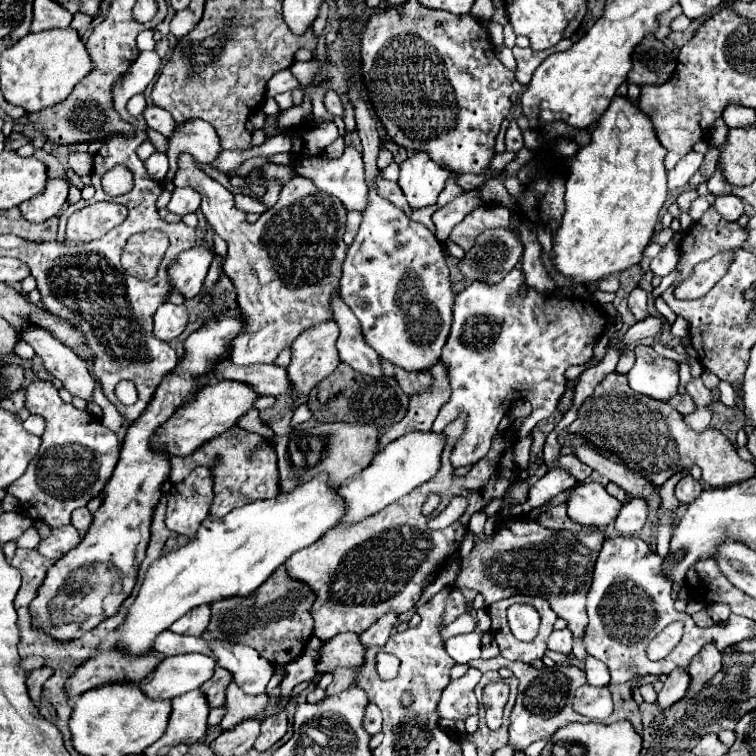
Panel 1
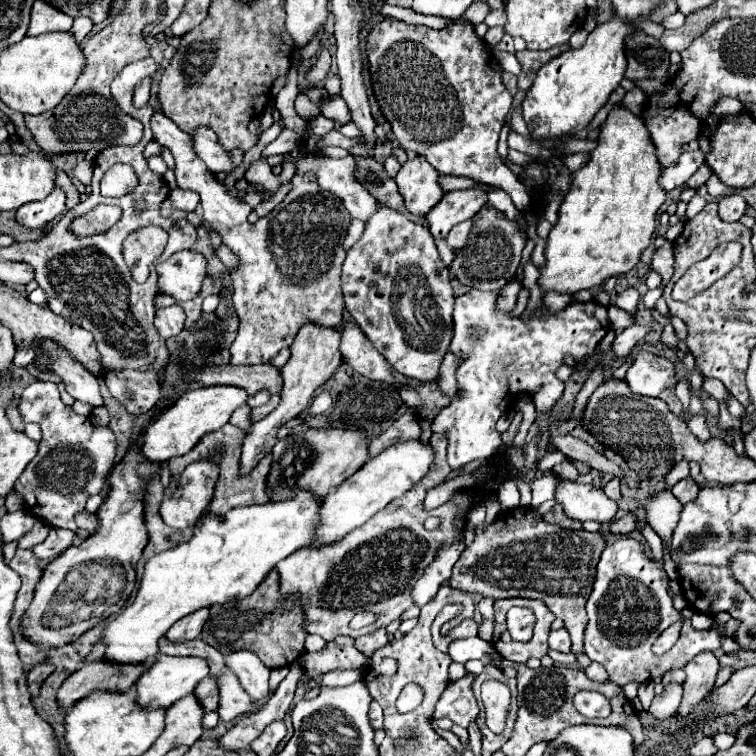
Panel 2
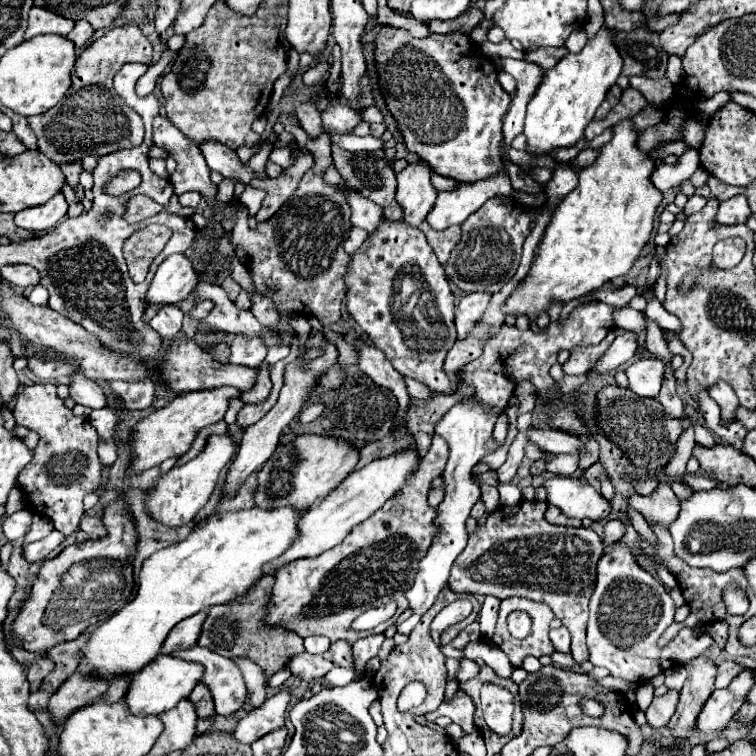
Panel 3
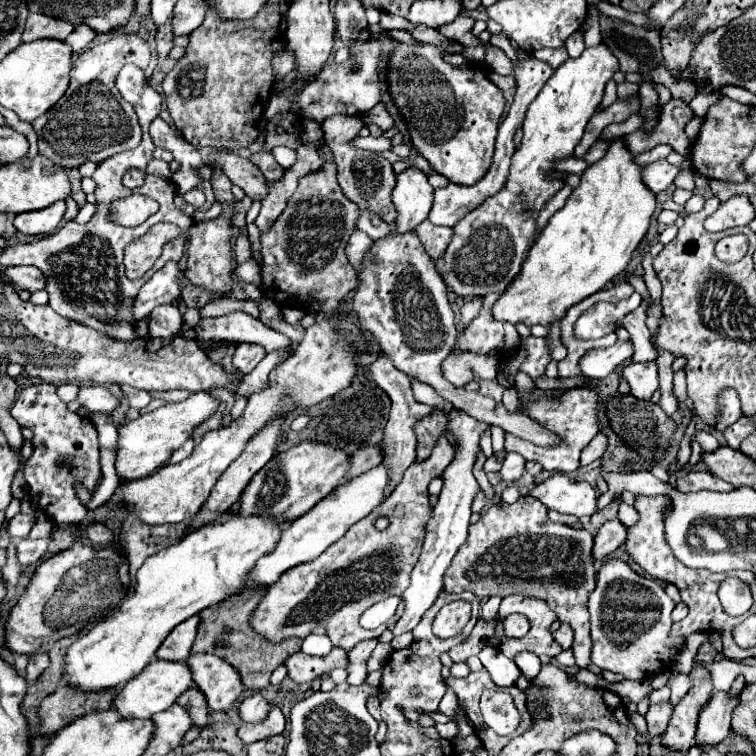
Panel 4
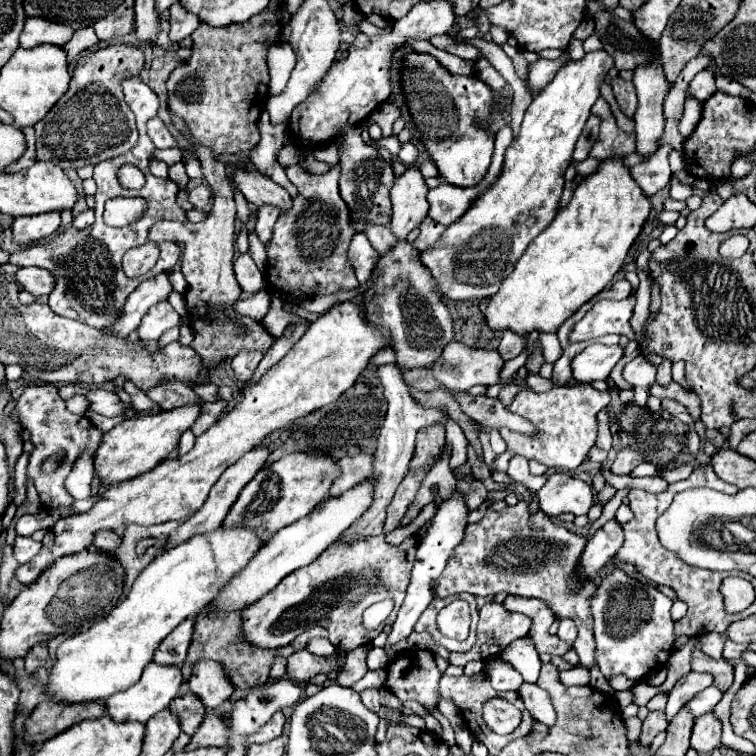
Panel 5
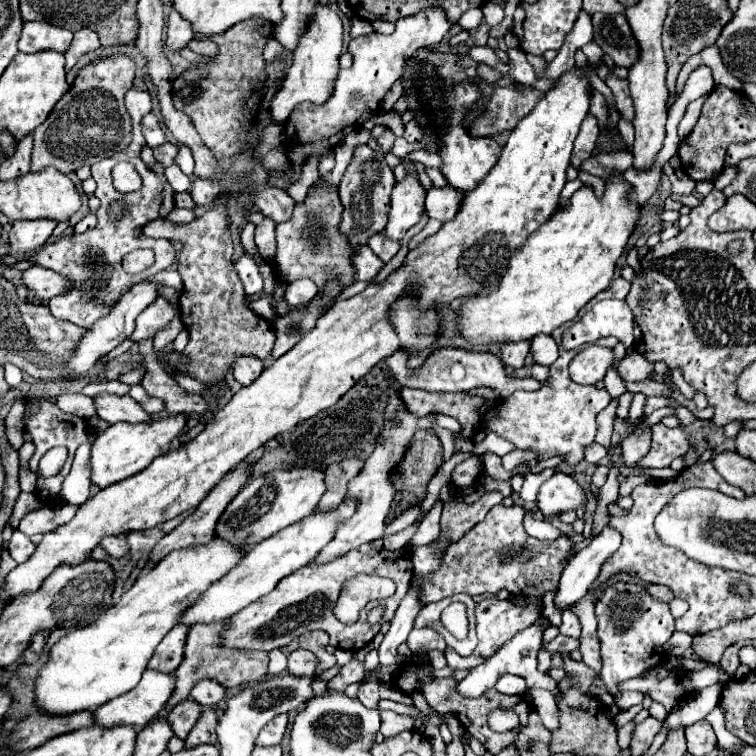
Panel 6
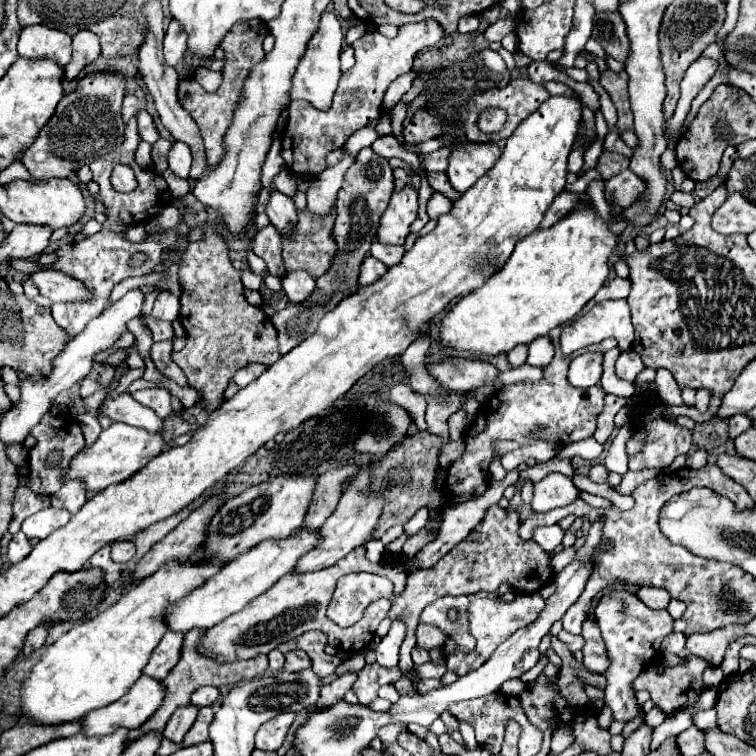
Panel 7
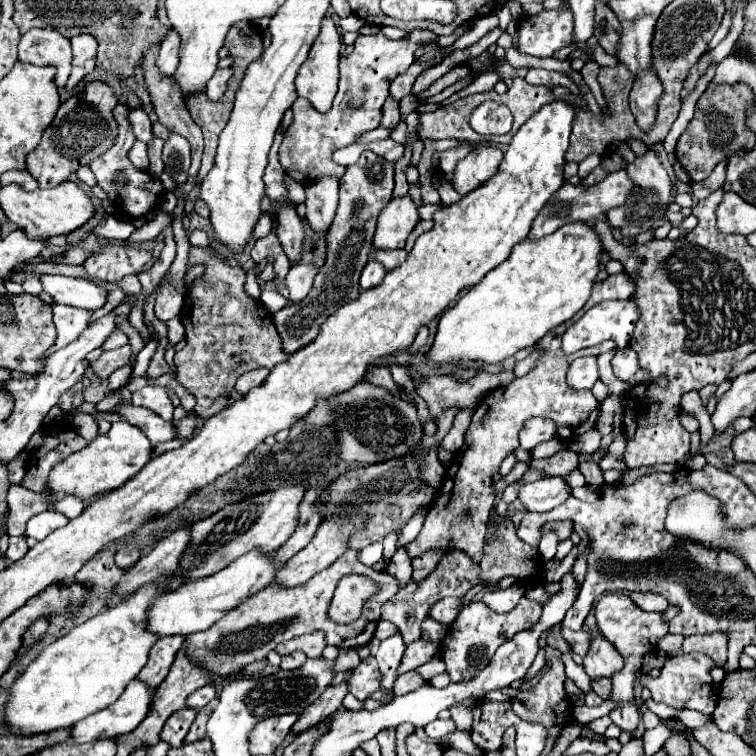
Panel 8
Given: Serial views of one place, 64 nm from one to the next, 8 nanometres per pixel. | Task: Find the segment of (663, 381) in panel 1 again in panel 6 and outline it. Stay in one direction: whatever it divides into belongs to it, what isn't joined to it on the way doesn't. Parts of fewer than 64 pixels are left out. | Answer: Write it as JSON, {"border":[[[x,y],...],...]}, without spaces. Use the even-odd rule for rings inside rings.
{"border":[[[638,352],[622,358],[620,364],[618,364],[618,374],[626,382],[644,380],[644,378],[648,378],[652,374],[652,370],[654,370],[654,366],[648,364],[648,360],[644,360],[644,356],[640,356]],[[636,393],[631,403],[628,419],[630,421],[637,421],[644,415],[643,409],[646,403],[646,396],[642,393]]]}

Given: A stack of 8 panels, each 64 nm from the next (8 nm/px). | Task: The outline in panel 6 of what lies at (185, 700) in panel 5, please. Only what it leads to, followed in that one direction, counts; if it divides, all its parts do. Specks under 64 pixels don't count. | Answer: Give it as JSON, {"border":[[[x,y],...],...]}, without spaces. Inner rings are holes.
{"border":[[[188,698],[184,704],[178,704],[168,716],[168,724],[172,726],[174,736],[184,740],[192,730],[192,726],[196,724],[196,720],[200,718],[200,712],[202,712],[202,706],[196,704],[192,698]]]}

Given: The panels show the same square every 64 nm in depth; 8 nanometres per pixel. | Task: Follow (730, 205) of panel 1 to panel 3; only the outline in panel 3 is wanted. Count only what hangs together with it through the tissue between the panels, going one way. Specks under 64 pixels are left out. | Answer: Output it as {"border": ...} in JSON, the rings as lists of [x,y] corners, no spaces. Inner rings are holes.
{"border":[[[734,196],[726,202],[720,202],[720,208],[716,212],[716,224],[744,224],[748,220],[748,216],[752,214],[746,196]]]}

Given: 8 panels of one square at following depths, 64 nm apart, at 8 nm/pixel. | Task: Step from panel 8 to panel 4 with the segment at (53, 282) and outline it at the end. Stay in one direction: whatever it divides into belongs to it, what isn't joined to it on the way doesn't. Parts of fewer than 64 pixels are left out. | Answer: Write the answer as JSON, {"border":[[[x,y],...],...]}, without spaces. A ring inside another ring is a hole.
{"border":[[[34,266],[6,268],[4,274],[12,280],[12,284],[16,284],[18,288],[28,290],[28,292],[36,292],[36,290],[44,290],[46,288],[46,276]]]}

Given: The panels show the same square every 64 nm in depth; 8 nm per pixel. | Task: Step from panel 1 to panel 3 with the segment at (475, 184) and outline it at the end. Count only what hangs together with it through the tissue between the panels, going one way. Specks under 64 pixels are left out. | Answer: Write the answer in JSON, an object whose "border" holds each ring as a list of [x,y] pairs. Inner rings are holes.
{"border":[[[432,172],[432,184],[434,184],[434,188],[436,188],[436,190],[452,190],[458,182],[456,182],[456,180],[452,180],[452,178],[444,178],[444,176],[440,176],[440,174]]]}

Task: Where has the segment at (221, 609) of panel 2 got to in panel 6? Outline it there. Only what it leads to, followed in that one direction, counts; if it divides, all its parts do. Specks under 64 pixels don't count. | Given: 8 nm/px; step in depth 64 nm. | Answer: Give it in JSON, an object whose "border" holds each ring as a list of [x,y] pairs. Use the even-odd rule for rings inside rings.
{"border":[[[224,622],[220,624],[196,624],[190,628],[188,632],[188,640],[186,640],[186,648],[184,648],[184,660],[182,664],[174,670],[176,676],[176,686],[174,692],[170,696],[170,700],[166,702],[164,710],[158,714],[158,720],[166,720],[168,712],[184,702],[192,690],[192,686],[204,678],[210,678],[216,682],[220,682],[224,688],[238,688],[238,686],[248,686],[248,684],[258,684],[260,680],[266,678],[268,672],[268,654],[266,652],[236,652],[236,650],[228,650],[228,648],[220,648],[218,638],[220,632],[224,630]]]}

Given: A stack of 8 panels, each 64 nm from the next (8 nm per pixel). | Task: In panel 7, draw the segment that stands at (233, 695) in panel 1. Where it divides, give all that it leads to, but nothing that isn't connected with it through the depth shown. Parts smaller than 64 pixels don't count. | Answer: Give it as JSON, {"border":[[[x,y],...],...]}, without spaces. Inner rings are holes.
{"border":[[[202,686],[202,688],[198,688],[198,690],[192,694],[190,704],[198,706],[198,708],[202,708],[202,706],[212,706],[212,704],[218,700],[218,696],[220,696],[220,690],[218,690],[218,688],[214,688],[214,686]]]}

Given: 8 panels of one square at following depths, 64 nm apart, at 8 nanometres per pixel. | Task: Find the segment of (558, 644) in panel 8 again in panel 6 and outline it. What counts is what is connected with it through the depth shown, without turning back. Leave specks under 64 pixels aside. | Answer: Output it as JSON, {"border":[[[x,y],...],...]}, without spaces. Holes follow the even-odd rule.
{"border":[[[560,654],[564,660],[564,672],[566,678],[558,682],[558,690],[566,692],[570,688],[580,688],[583,693],[588,692],[588,688],[598,680],[598,672],[592,668],[586,668],[584,662],[576,662],[570,658],[570,654]]]}

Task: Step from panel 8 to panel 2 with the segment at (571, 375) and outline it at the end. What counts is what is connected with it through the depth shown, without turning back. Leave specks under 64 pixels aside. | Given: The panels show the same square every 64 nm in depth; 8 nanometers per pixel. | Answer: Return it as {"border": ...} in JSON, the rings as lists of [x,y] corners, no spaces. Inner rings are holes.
{"border":[[[634,324],[634,326],[626,328],[622,334],[616,336],[616,340],[612,344],[614,356],[620,358],[620,360],[628,358],[632,354],[632,350],[634,350],[636,342],[640,342],[648,332],[650,332],[650,328],[648,326],[642,326],[642,324]]]}

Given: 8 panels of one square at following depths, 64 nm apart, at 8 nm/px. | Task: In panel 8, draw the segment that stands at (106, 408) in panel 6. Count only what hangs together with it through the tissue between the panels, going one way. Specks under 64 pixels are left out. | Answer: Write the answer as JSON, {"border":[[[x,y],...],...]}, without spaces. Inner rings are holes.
{"border":[[[124,402],[118,408],[118,414],[122,418],[126,418],[126,422],[130,422],[132,426],[140,428],[146,434],[146,438],[152,442],[152,446],[176,438],[174,426],[170,422],[164,422],[156,412],[152,412],[148,408],[140,408],[130,402]]]}

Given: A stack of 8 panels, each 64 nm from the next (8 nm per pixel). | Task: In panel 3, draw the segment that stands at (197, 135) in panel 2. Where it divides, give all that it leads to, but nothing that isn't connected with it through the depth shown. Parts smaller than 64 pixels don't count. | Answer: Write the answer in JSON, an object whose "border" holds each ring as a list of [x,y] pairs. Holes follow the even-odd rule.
{"border":[[[216,142],[204,144],[204,146],[200,146],[200,150],[202,150],[202,156],[206,158],[210,170],[220,172],[224,178],[232,178],[246,186],[256,178],[254,170],[250,166],[244,166],[234,150],[226,148],[222,144],[216,144]]]}

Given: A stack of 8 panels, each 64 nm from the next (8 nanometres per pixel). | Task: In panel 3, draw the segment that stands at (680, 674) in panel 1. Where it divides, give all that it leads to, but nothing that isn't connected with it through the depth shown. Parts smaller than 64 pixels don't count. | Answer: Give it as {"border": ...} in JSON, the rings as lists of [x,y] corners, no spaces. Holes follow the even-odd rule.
{"border":[[[670,690],[666,696],[654,698],[650,708],[646,710],[646,720],[650,728],[662,728],[668,724],[668,720],[672,718],[672,712],[676,710],[676,700],[678,700],[678,692]]]}

